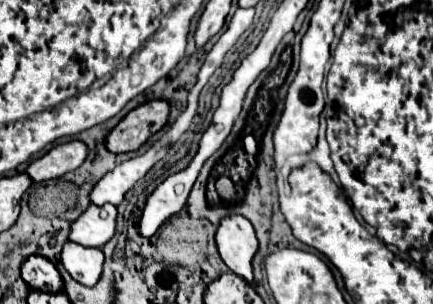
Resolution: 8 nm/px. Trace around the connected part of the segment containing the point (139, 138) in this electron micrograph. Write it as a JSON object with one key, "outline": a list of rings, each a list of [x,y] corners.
{"outline":[[[149,101],[129,111],[105,137],[105,147],[111,153],[137,151],[151,135],[155,135],[169,115],[167,101]]]}

